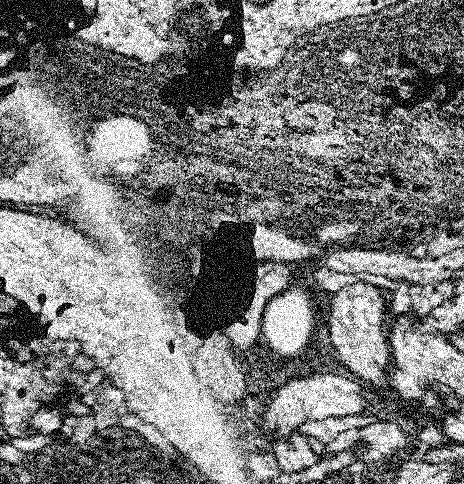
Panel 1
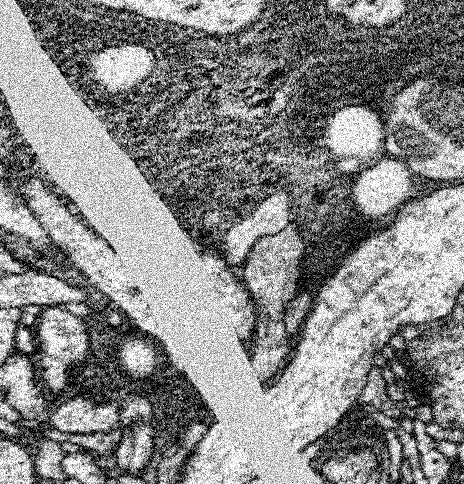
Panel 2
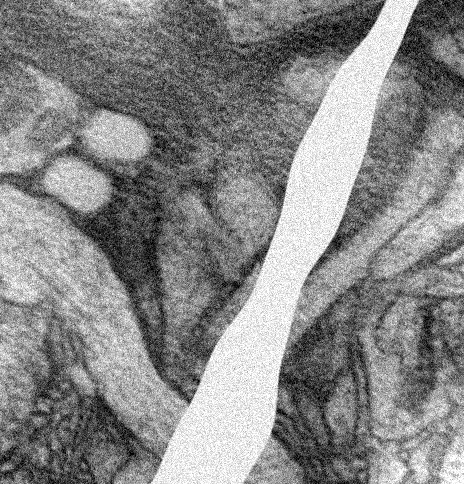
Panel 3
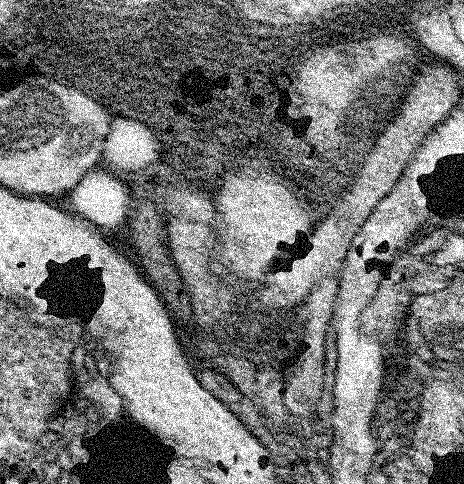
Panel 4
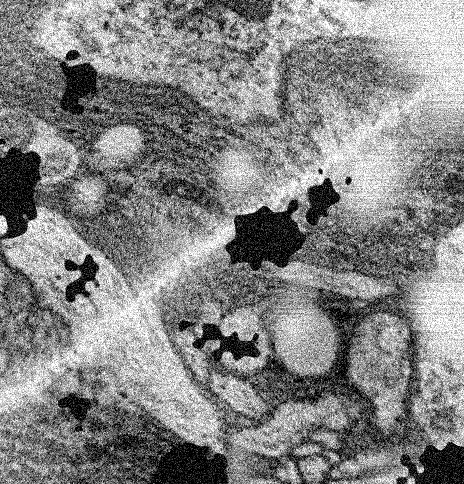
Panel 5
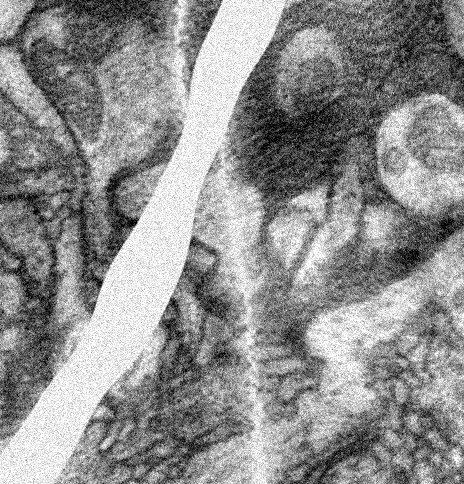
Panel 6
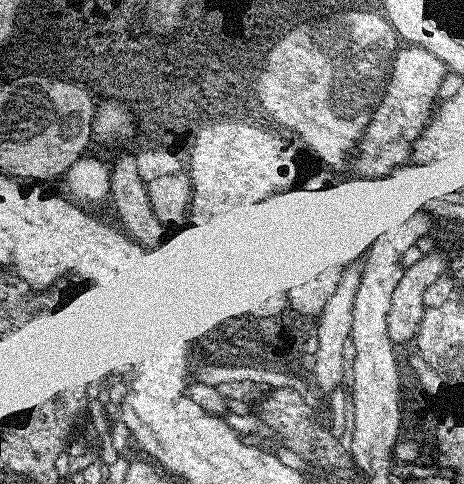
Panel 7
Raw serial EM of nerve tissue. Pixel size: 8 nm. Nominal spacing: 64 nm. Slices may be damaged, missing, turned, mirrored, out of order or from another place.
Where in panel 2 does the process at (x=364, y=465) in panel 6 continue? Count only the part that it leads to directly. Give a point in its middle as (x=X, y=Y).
(x=350, y=473)

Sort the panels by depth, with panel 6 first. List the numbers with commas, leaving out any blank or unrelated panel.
6, 7, 4, 3, 2, 1, 5

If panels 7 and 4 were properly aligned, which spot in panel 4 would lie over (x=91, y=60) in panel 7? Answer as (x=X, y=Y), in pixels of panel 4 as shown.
(x=110, y=75)

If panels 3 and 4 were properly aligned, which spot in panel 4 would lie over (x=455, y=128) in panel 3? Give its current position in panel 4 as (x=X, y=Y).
(x=435, y=106)

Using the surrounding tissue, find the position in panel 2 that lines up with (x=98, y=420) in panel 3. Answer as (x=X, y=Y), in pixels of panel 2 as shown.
(x=358, y=427)

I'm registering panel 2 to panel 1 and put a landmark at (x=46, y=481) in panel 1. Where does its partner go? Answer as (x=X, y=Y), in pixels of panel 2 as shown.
(x=432, y=461)

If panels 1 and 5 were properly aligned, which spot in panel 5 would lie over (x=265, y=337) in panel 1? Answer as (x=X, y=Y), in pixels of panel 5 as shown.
(x=278, y=354)

